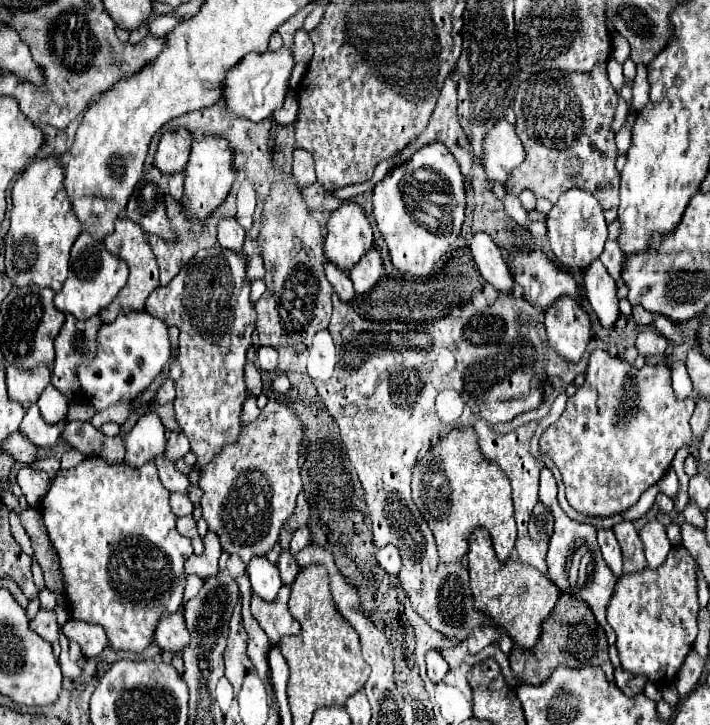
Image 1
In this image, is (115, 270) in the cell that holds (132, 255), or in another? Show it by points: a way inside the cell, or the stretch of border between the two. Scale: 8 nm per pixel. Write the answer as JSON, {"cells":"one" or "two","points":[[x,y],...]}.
{"cells":"two","points":[[100,315],[100,312],[119,296],[120,290],[124,288],[129,278],[128,265],[124,261],[117,259],[117,256],[109,253],[104,243]]}

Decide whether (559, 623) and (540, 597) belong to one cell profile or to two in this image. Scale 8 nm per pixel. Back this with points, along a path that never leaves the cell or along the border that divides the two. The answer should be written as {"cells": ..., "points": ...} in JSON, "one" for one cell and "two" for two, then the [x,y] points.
{"cells":"two","points":[[513,646],[520,647],[523,651],[530,651],[536,645],[536,642],[540,639],[544,622],[551,617],[561,593]]}

